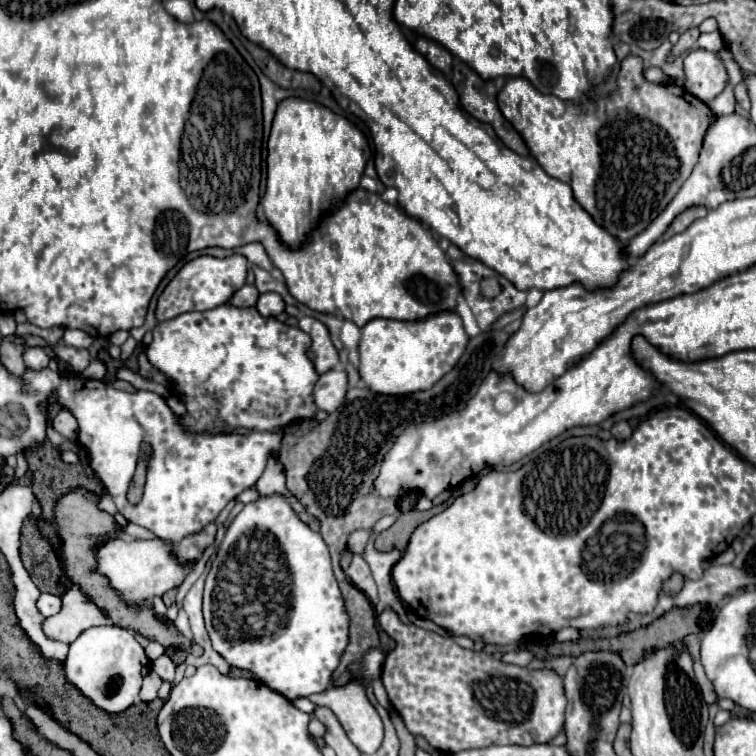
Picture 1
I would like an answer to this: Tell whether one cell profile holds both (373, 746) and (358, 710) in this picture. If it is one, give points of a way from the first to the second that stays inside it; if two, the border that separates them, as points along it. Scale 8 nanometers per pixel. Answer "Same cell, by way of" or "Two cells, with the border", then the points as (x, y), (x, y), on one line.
Same cell, by way of (369, 728)

